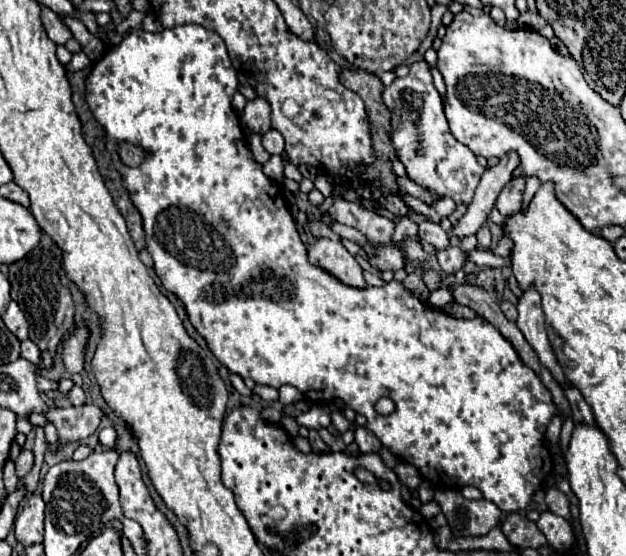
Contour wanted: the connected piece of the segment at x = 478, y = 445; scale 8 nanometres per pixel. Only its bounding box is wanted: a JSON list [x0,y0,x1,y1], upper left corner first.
[85,24,555,512]

